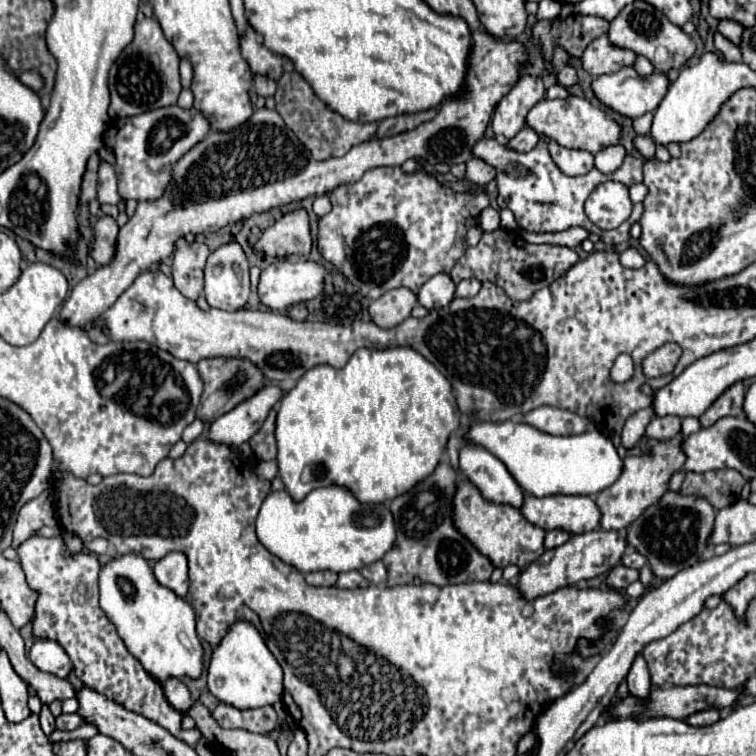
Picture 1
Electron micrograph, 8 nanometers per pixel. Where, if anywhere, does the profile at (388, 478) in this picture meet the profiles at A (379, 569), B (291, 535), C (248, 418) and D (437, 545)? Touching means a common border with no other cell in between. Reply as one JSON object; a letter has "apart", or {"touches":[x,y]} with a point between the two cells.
{"A":"apart","B":{"touches":[335,485]},"C":{"touches":[281,398]},"D":{"touches":[417,483]}}

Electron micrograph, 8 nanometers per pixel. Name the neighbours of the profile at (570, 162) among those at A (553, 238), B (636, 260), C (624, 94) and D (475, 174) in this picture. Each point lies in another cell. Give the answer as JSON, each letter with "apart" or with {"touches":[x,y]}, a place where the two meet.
{"A":"apart","B":"apart","C":"apart","D":"apart"}

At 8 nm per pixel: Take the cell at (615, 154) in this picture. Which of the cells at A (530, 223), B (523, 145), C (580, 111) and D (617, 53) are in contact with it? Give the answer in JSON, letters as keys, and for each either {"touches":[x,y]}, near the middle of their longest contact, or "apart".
{"A":{"touches":[612,171]},"B":"apart","C":{"touches":[607,147]},"D":"apart"}

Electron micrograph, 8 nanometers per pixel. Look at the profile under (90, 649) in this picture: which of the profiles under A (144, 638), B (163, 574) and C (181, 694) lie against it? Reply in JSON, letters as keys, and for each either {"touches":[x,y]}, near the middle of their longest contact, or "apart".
{"A":{"touches":[119,634]},"B":"apart","C":{"touches":[169,701]}}

